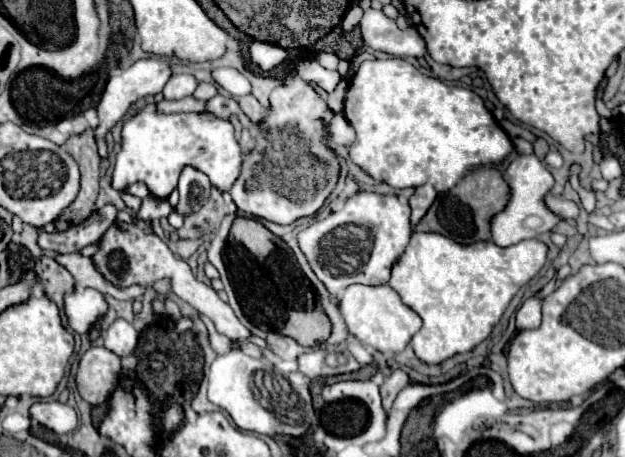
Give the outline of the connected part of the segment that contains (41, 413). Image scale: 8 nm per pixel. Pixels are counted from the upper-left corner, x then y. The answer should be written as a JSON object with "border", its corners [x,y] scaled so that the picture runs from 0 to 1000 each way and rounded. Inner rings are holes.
{"border":[[[91,875],[59,880],[50,888],[46,906],[53,919],[75,932],[88,950],[107,950],[107,945],[120,941],[120,932],[123,932],[123,902],[114,888],[98,884]]]}

